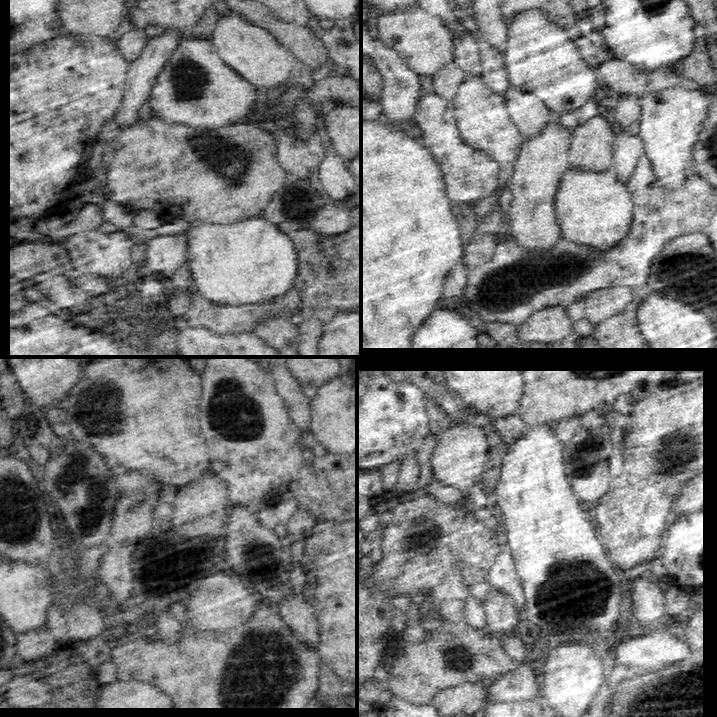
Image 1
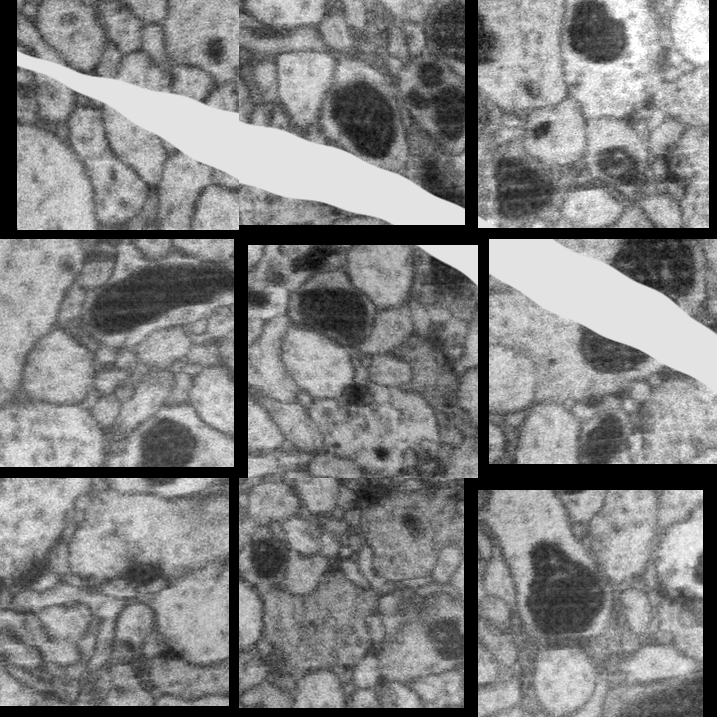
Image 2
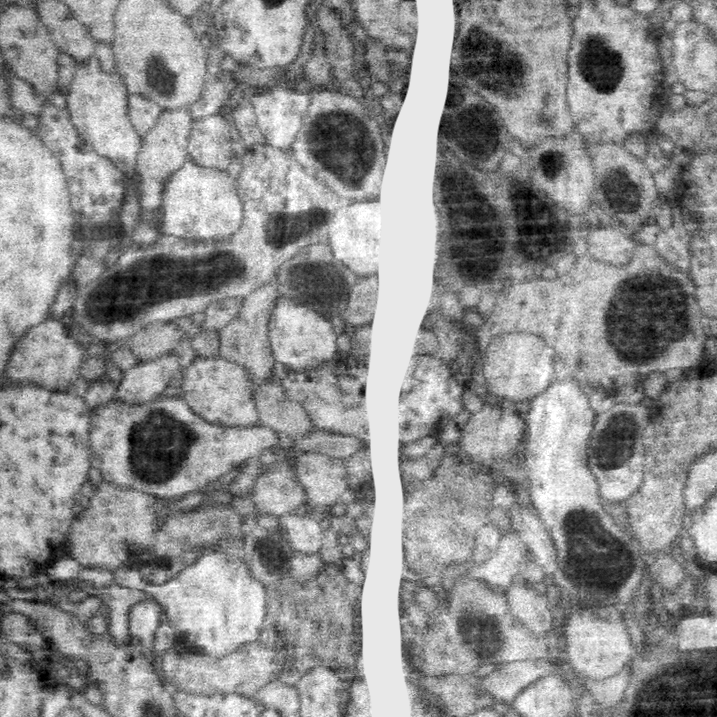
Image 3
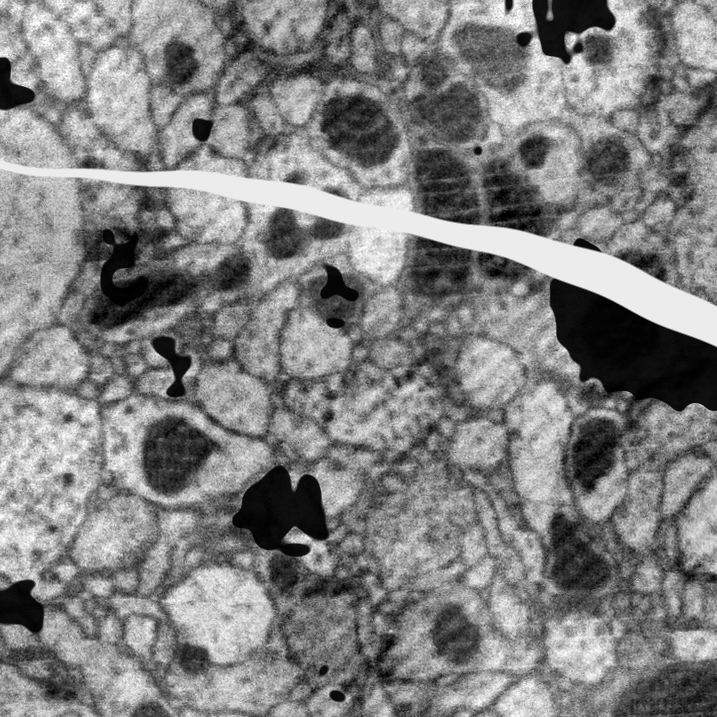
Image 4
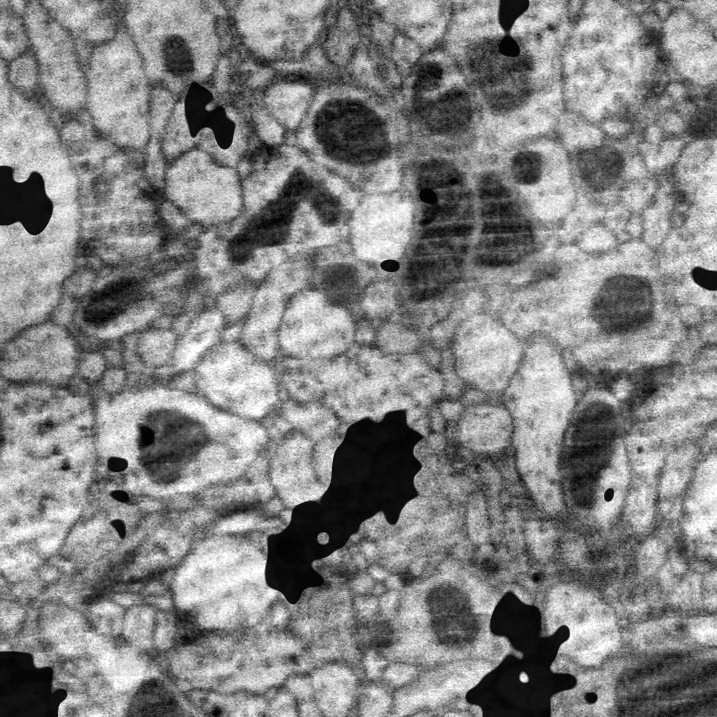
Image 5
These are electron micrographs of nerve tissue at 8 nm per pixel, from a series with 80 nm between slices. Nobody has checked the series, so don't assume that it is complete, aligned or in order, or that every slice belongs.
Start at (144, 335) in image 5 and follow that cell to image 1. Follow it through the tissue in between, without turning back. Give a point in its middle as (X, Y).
(547, 326)

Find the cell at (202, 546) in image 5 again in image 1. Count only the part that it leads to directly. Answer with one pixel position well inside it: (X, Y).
(250, 261)

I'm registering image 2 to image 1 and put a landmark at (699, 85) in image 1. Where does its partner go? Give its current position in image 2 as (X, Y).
(336, 55)

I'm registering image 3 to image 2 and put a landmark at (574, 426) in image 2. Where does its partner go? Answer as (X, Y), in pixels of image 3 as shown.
(589, 424)

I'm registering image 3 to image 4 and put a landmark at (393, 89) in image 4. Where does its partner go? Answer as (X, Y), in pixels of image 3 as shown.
(371, 98)

